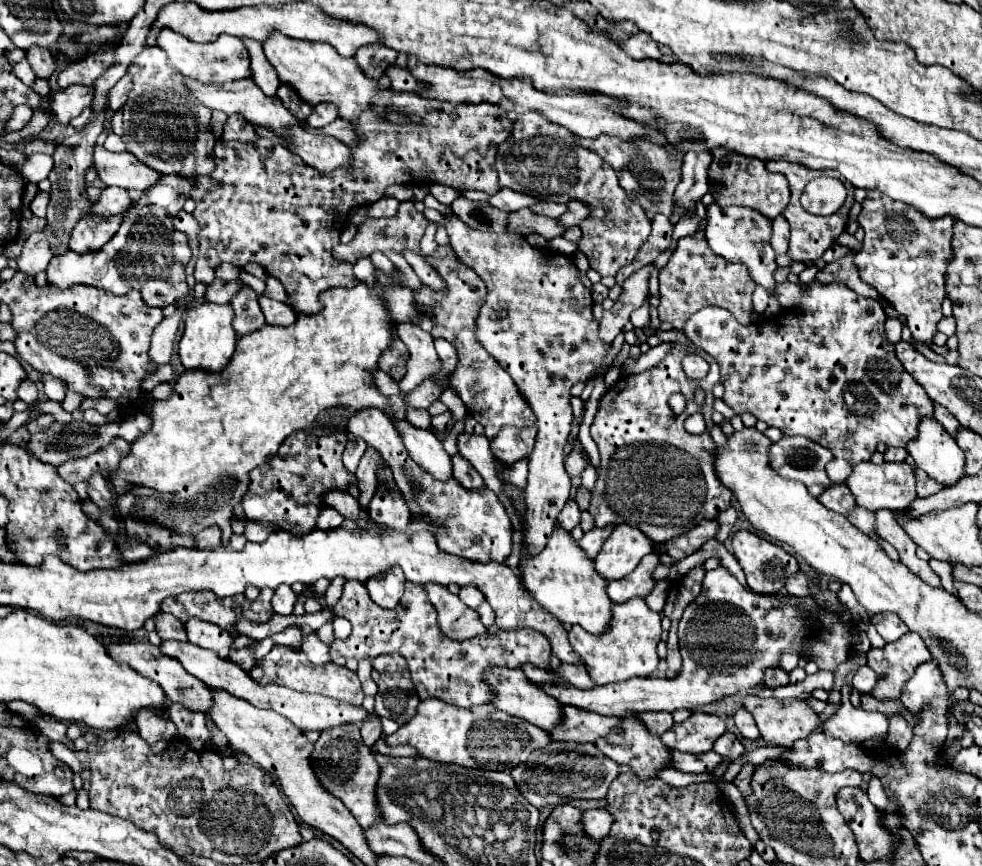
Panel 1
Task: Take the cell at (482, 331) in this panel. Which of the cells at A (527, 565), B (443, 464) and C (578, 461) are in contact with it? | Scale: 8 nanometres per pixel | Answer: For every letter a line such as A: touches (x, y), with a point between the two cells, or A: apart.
A: touches (543, 547)
B: apart
C: touches (565, 468)

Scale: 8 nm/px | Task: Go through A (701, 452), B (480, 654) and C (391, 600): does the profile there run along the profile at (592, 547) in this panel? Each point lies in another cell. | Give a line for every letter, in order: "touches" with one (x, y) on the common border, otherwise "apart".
A: touches (604, 527)
B: apart
C: apart

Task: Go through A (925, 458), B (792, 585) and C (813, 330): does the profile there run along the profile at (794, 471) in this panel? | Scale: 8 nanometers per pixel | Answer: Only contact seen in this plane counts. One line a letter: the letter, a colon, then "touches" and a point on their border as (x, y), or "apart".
A: apart
B: apart
C: touches (820, 445)

